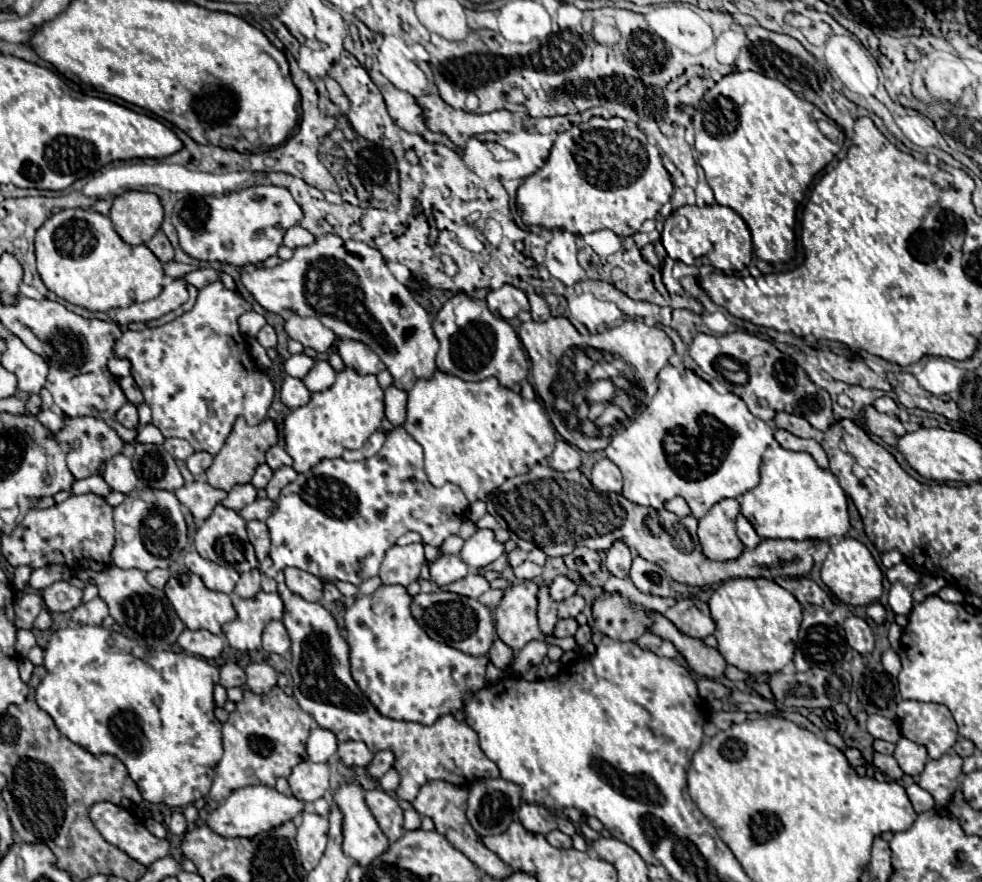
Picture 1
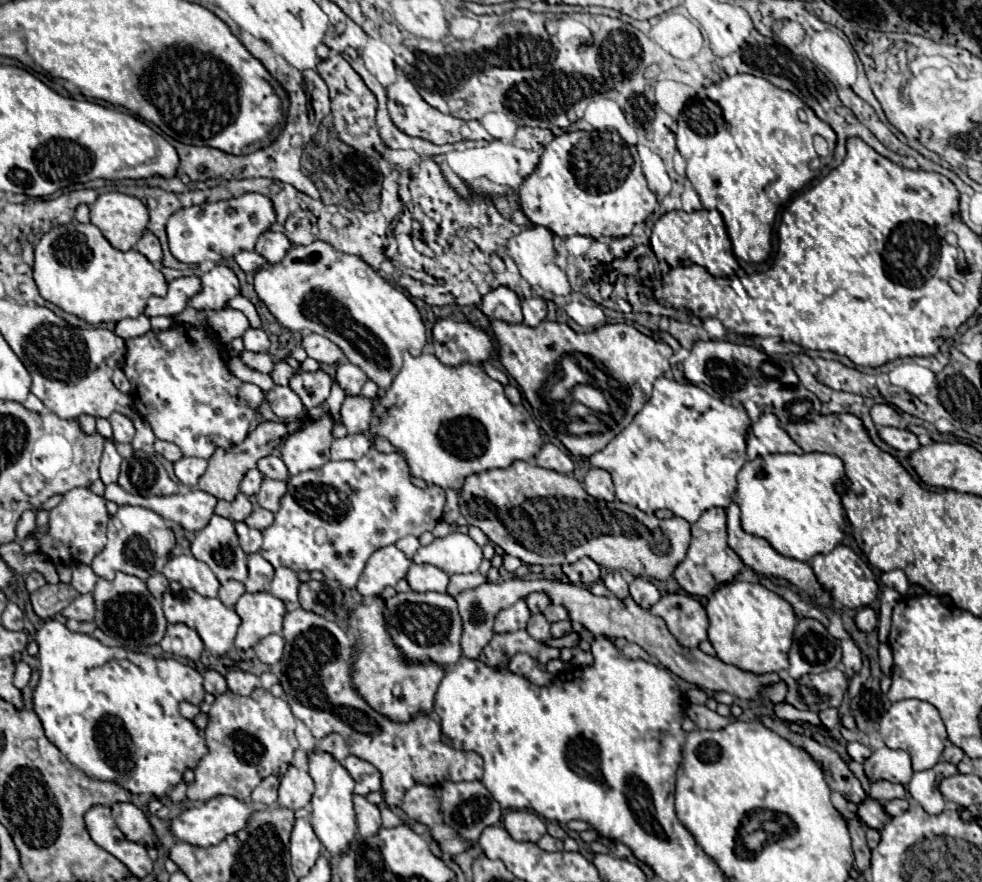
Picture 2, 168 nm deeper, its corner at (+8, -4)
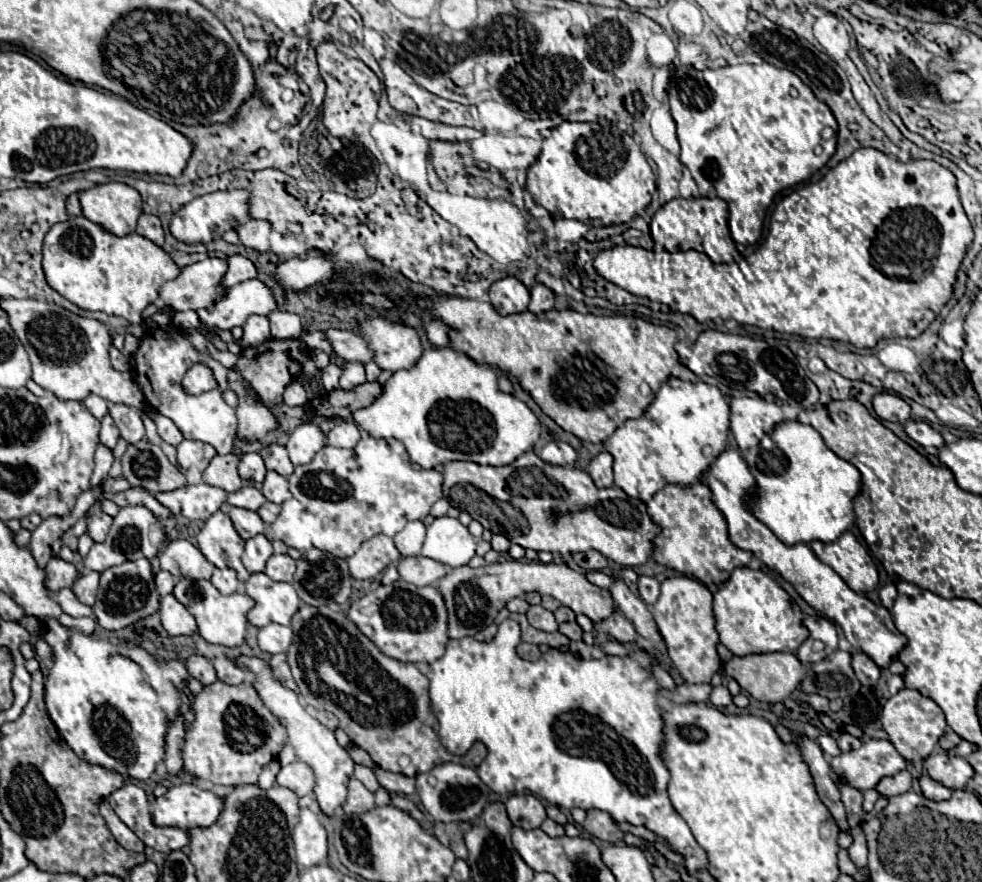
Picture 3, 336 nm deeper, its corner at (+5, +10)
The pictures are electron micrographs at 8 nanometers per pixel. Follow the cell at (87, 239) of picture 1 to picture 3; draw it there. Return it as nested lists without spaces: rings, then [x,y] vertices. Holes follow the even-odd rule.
[[[69,216],[67,222],[57,222],[45,234],[43,272],[47,284],[79,308],[131,318],[159,298],[161,284],[173,280],[179,266],[167,252],[139,234],[119,238],[89,218]]]

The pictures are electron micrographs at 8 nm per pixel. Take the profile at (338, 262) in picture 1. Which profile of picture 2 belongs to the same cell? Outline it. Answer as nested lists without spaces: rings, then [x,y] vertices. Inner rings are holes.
[[[326,242],[292,246],[282,262],[256,272],[254,288],[282,326],[330,338],[384,390],[400,372],[404,352],[420,356],[426,346],[426,328],[416,306],[360,258],[336,252]]]

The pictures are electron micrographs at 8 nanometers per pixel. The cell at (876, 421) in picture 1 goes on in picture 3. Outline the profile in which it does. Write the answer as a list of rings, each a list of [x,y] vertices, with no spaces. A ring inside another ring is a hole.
[[[909,420],[909,422],[903,424],[903,428],[905,428],[907,436],[909,436],[911,440],[915,440],[917,444],[921,444],[921,446],[935,446],[935,448],[939,448],[939,446],[945,444],[945,440],[941,438],[941,434],[939,434],[937,430],[933,430],[933,428],[931,428],[927,422],[923,422],[923,420],[919,420],[919,422]]]

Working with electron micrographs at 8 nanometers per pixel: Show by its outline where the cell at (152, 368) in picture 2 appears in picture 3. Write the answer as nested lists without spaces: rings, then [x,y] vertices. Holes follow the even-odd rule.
[[[167,326],[167,328],[153,328],[149,330],[141,342],[137,352],[133,354],[133,366],[137,372],[136,381],[141,388],[144,397],[151,405],[151,408],[175,422],[175,426],[183,432],[185,438],[189,440],[201,440],[211,444],[219,454],[229,454],[233,450],[233,442],[237,438],[237,414],[235,408],[231,408],[223,394],[227,392],[227,368],[211,358],[205,352],[199,352],[193,348],[191,340],[183,334],[181,328],[177,326]],[[203,362],[207,364],[215,378],[217,378],[217,388],[199,396],[187,394],[181,386],[185,372],[195,364]]]

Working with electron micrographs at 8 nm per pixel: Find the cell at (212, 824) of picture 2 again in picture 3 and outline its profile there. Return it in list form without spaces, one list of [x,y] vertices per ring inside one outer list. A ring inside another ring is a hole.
[[[179,784],[167,790],[153,806],[153,822],[157,826],[175,828],[207,828],[213,826],[223,810],[223,798],[201,790],[195,784]]]

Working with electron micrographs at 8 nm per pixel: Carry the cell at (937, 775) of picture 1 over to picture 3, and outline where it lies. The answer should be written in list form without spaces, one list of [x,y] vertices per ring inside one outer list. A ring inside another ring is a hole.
[[[925,772],[919,776],[919,784],[921,784],[923,796],[929,798],[929,800],[935,800],[935,802],[939,802],[939,800],[947,800],[947,798],[951,798],[951,794],[953,794],[953,790],[949,790],[949,788],[945,788],[943,784],[931,780]]]

